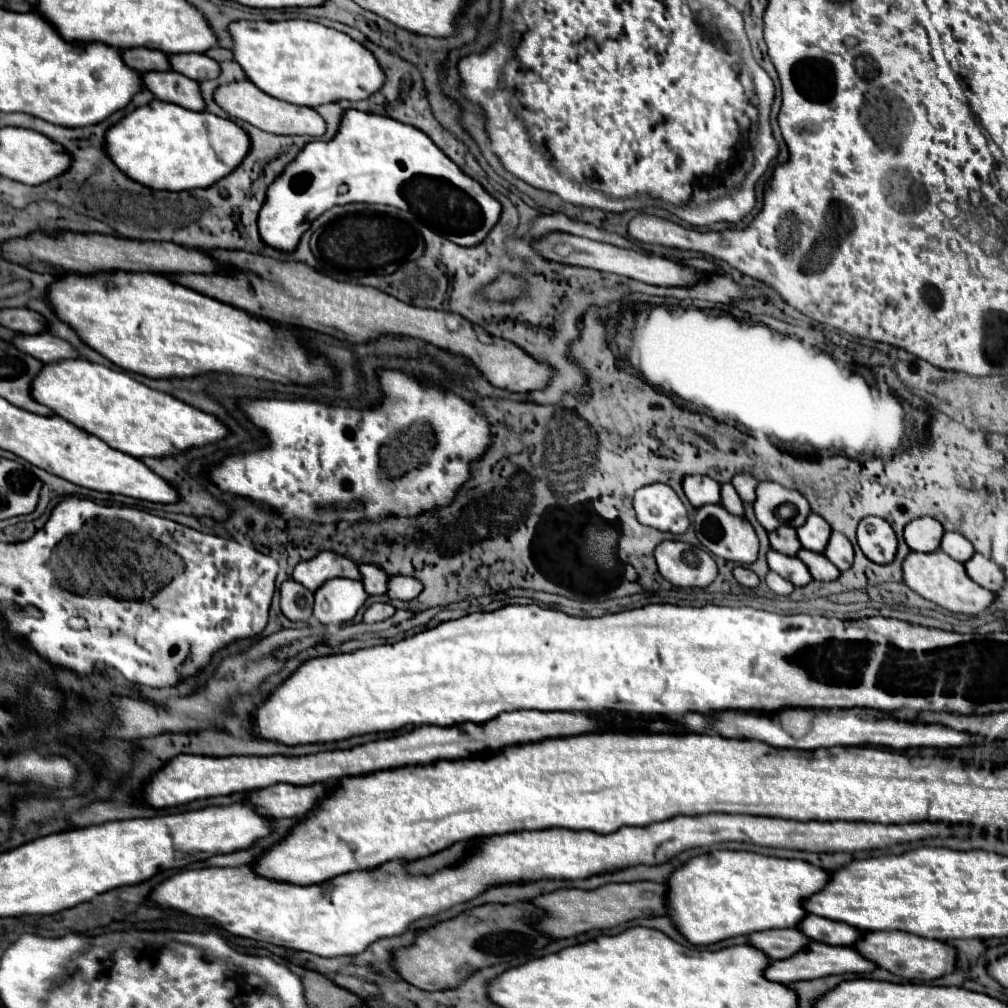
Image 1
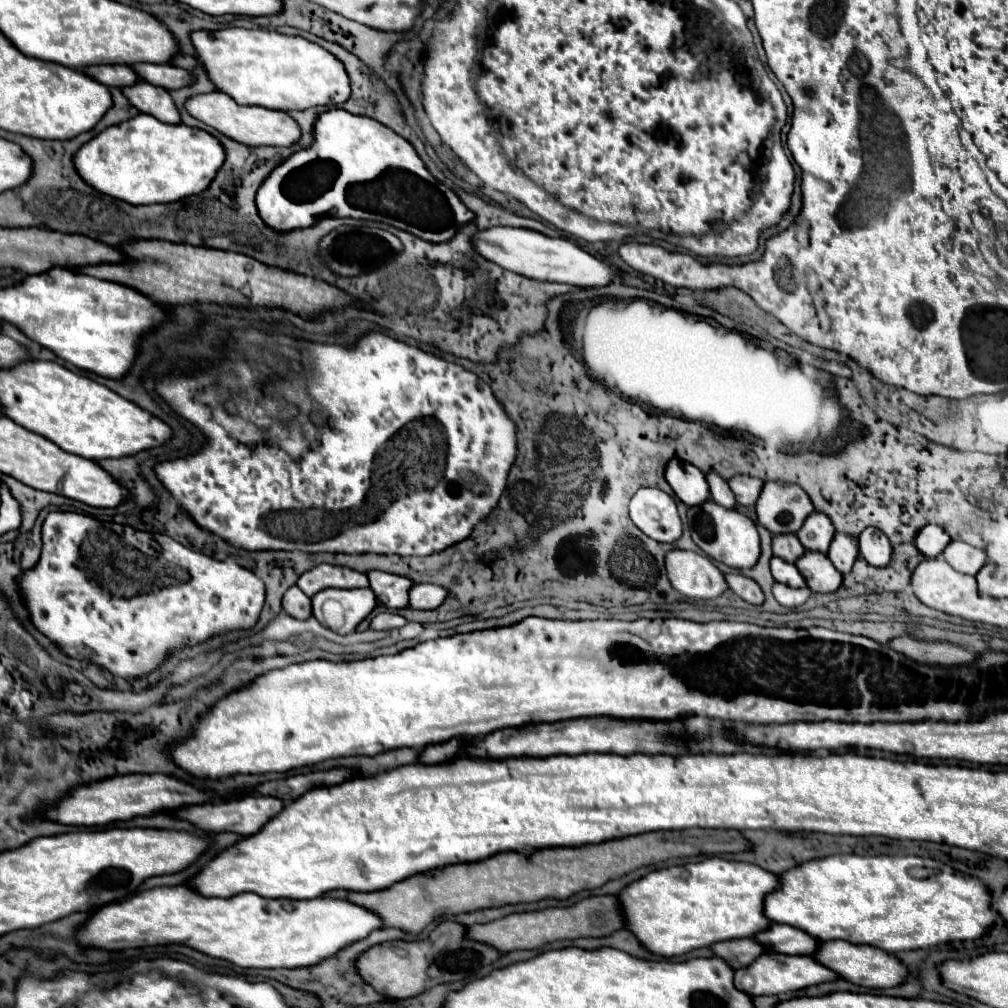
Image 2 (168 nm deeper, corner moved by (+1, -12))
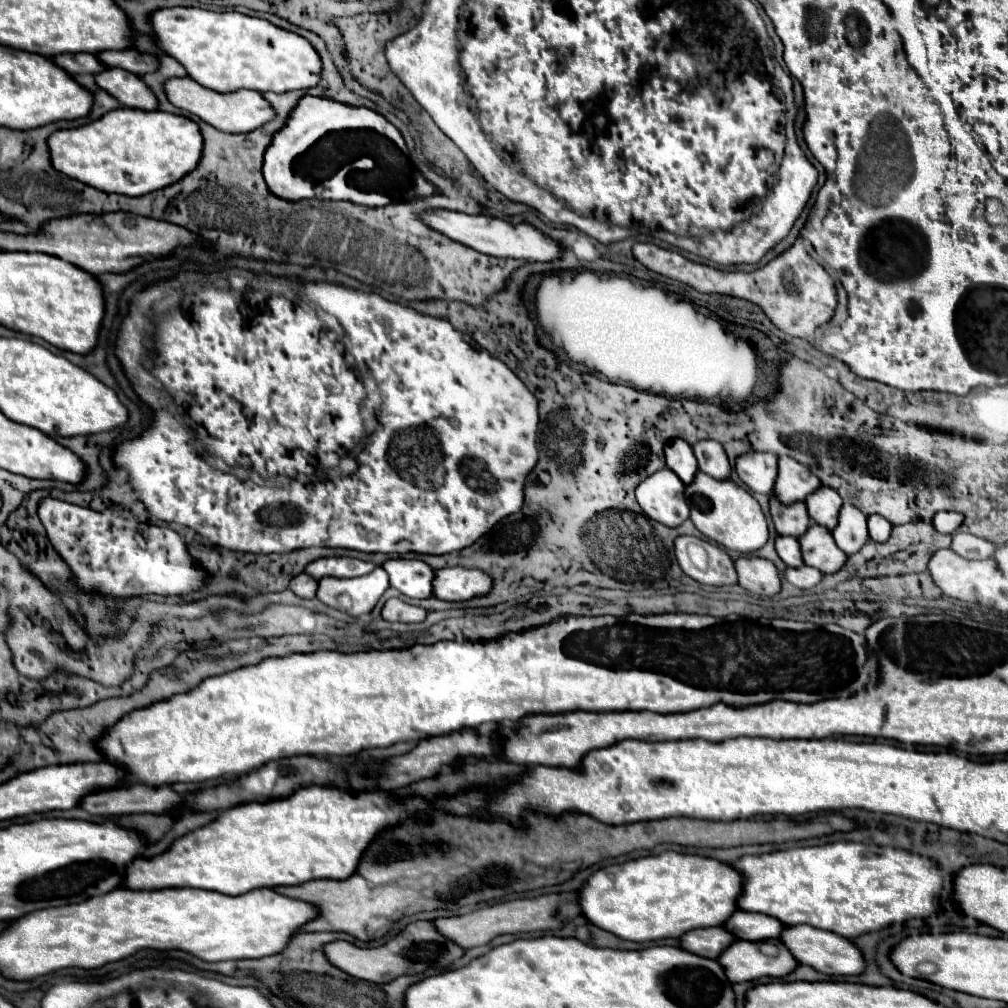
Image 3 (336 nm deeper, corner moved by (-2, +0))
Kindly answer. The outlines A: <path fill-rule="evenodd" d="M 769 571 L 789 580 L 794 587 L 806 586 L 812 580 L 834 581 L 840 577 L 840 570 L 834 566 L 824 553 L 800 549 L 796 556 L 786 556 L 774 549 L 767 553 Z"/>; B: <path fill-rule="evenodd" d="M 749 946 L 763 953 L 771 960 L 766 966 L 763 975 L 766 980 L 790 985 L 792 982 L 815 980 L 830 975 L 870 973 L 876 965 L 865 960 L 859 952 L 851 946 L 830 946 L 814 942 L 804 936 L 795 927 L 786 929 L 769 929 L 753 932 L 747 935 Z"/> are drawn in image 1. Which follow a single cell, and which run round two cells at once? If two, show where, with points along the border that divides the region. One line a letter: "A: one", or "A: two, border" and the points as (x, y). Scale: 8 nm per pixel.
A: two, border (795, 556), (807, 568), (812, 579)
B: two, border (811, 941), (800, 951), (796, 951), (785, 958), (771, 960)

